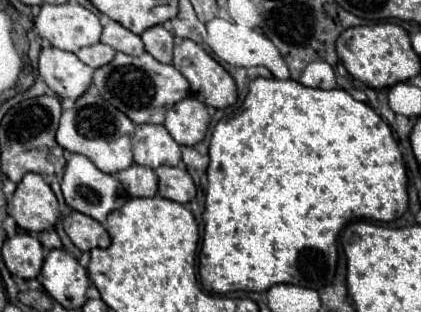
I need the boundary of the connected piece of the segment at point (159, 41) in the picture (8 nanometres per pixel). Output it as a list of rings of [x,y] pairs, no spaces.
[[[156,25],[156,27],[146,29],[140,37],[144,41],[146,51],[154,59],[158,59],[160,63],[172,63],[172,43],[174,43],[174,37],[172,37],[170,31],[166,31],[162,25]]]

